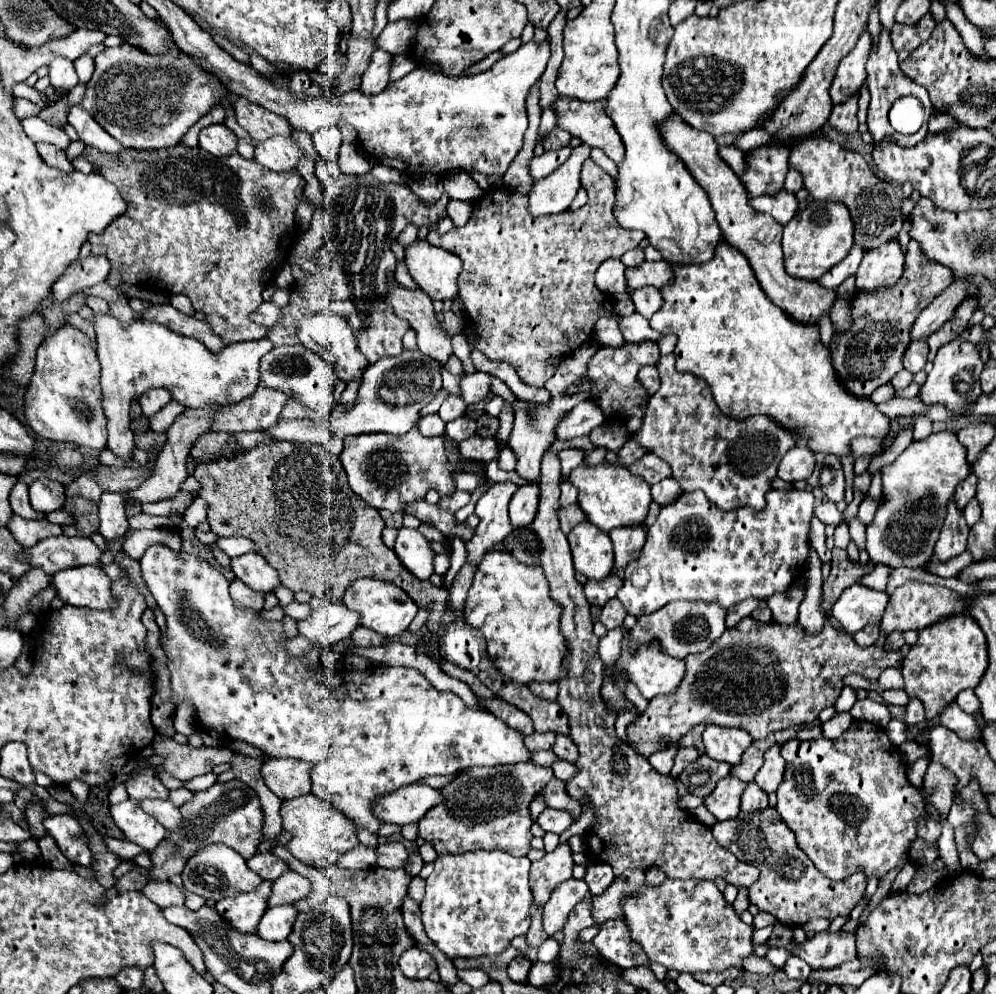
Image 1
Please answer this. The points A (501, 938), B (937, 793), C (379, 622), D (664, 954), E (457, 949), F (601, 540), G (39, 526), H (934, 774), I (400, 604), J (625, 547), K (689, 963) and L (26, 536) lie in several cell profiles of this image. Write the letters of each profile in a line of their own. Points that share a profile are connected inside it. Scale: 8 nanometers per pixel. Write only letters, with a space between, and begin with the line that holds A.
A E
B H
C I
D K
F
G L
J

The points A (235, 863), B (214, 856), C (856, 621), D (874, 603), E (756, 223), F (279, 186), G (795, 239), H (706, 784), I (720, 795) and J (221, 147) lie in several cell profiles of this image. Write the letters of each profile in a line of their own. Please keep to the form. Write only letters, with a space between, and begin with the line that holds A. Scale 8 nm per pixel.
A B
C D
E
F
G
H
I
J

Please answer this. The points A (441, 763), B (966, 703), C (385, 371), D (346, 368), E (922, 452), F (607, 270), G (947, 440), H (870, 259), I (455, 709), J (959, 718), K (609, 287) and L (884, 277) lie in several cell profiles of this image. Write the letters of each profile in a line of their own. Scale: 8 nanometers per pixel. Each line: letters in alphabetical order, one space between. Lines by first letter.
A I
B
C
D
E G
F K
H L
J

